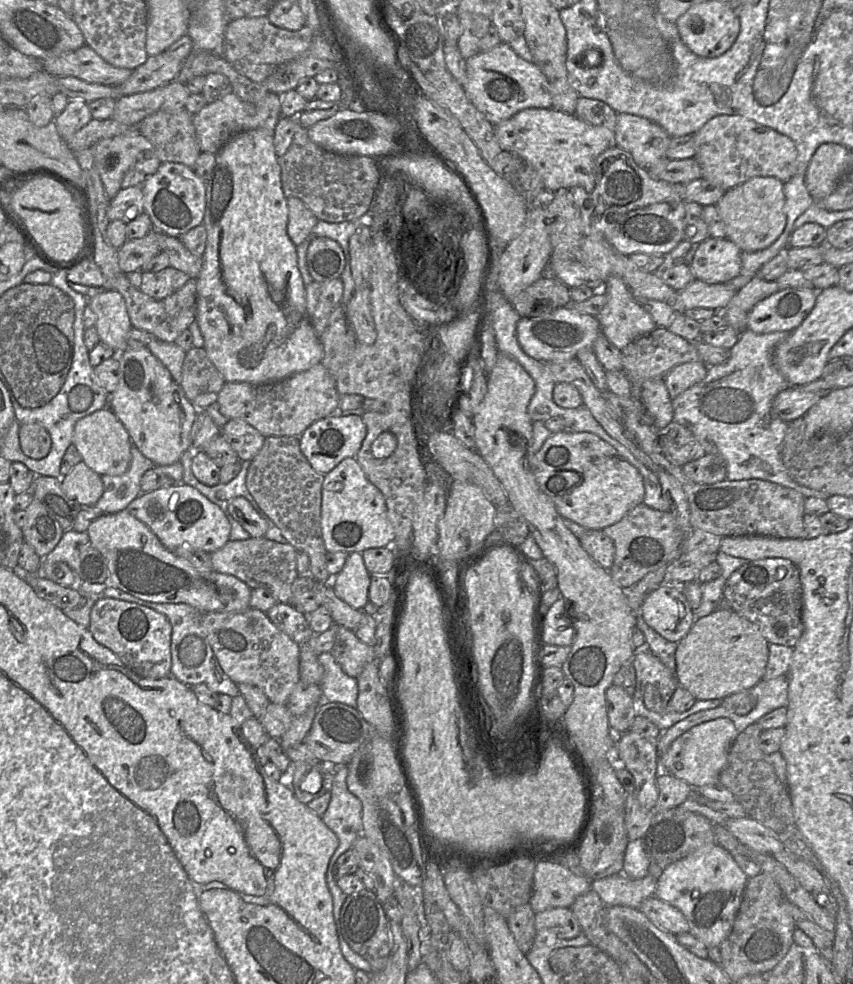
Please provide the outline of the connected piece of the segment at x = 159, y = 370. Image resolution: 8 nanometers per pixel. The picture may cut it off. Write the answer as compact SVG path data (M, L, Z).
M129 347L127 348L123 353L118 353L118 363L119 363L119 380L118 380L118 385L117 388L114 390L113 393L111 393L109 395L109 402L108 402L108 408L114 413L114 415L116 416L116 418L121 422L121 424L124 426L125 430L127 431L127 433L129 434L129 437L132 441L132 444L137 447L137 449L149 460L151 460L154 465L160 465L160 466L166 466L166 465L171 465L175 462L178 462L180 460L181 455L188 449L191 448L192 445L192 427L196 418L196 415L198 413L199 410L204 410L204 409L197 409L194 407L193 403L190 402L183 390L181 389L180 385L178 385L177 383L175 383L175 381L173 380L173 378L171 377L170 372L165 368L165 366L149 351L149 349L147 347Z

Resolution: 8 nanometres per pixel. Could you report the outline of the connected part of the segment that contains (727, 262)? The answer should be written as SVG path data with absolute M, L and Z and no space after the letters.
M709 237L698 243L689 266L695 279L709 284L728 283L740 275L741 253L729 239Z

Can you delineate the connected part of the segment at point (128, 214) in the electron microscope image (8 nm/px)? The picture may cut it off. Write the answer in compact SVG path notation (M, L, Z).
M142 186L121 189L109 201L107 217L110 221L121 220L128 223L144 212L144 193Z

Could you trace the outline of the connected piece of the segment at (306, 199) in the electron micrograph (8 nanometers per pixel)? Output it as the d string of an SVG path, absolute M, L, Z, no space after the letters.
M298 123L292 144L287 152L278 158L281 169L281 181L286 197L302 200L319 220L330 223L354 221L365 218L371 208L377 185L381 179L373 157L342 155L323 149L310 140L307 128Z

